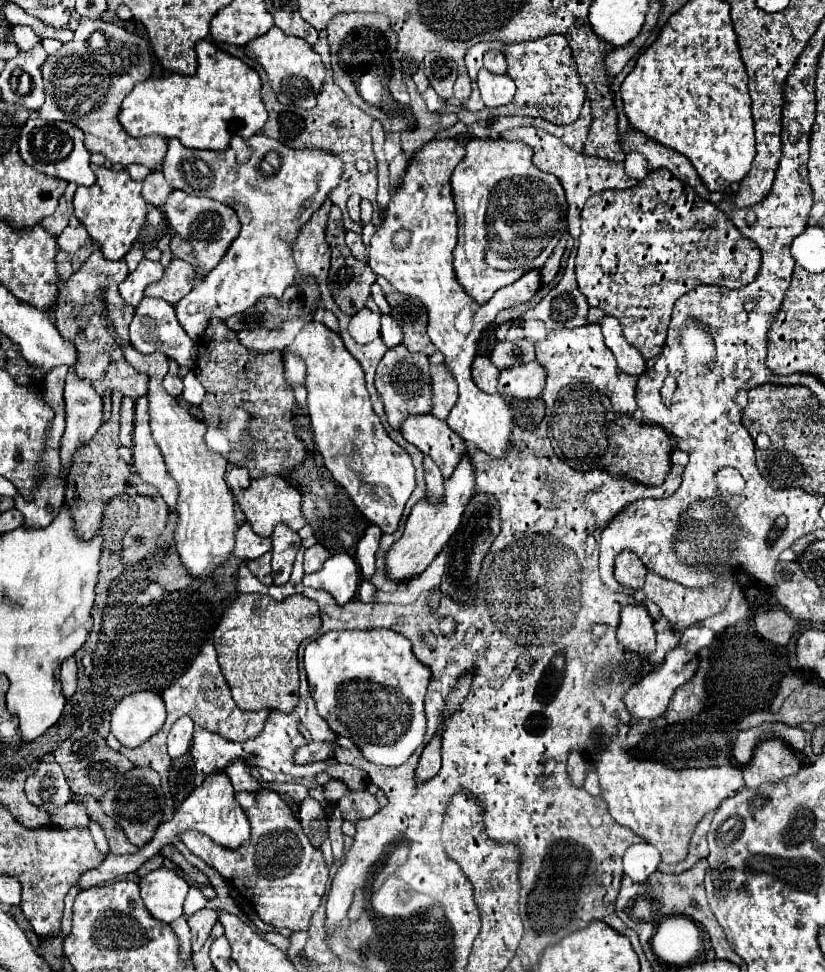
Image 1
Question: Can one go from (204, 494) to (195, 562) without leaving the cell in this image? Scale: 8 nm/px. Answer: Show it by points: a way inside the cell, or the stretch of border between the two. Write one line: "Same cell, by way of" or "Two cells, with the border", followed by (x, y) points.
Same cell, by way of (200, 528)

